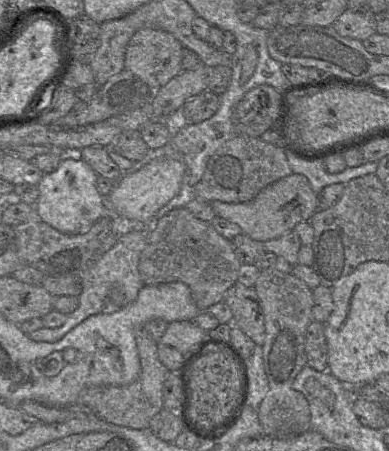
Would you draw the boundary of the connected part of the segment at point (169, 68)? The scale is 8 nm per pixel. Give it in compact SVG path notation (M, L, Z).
M152 28L139 29L127 44L124 70L130 71L152 89L157 90L182 71L183 48L181 42L166 31Z

